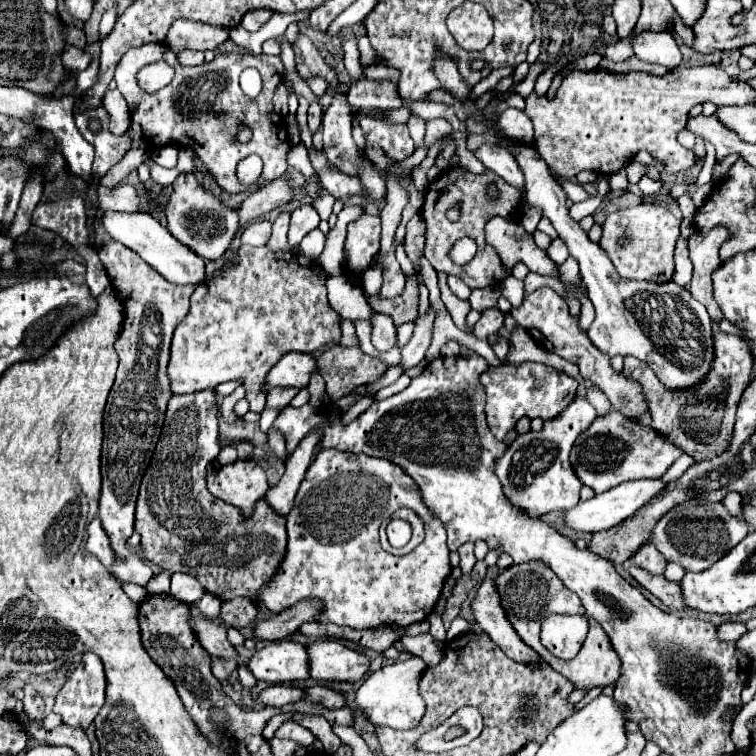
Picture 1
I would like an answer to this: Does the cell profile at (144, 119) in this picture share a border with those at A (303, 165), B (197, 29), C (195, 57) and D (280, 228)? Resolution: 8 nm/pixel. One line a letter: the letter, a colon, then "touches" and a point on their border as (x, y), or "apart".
A: touches (286, 156)
B: touches (170, 49)
C: touches (187, 65)
D: apart

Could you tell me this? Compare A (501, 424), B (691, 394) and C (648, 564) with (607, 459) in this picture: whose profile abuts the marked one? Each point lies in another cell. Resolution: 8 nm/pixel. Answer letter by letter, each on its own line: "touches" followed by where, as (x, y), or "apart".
A: apart
B: touches (668, 439)
C: apart

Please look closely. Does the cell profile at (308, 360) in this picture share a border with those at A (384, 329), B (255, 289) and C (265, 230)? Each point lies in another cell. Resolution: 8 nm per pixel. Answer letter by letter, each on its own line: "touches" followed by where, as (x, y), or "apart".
A: apart
B: touches (279, 359)
C: apart

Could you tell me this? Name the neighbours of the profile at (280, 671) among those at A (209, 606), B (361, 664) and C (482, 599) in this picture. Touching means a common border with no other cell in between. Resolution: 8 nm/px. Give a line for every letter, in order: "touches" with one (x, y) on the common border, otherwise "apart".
A: apart
B: touches (309, 659)
C: apart

